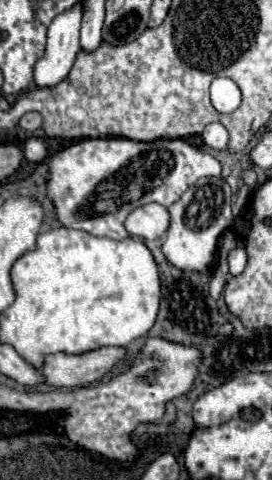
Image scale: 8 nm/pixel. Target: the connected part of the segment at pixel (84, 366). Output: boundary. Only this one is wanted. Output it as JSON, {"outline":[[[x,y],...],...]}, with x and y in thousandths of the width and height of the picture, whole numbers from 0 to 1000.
{"outline":[[[375,723],[309,740],[206,735],[169,744],[147,765],[169,777],[169,798],[199,806],[309,806],[368,794],[426,760],[463,748],[471,731],[456,723]]]}

